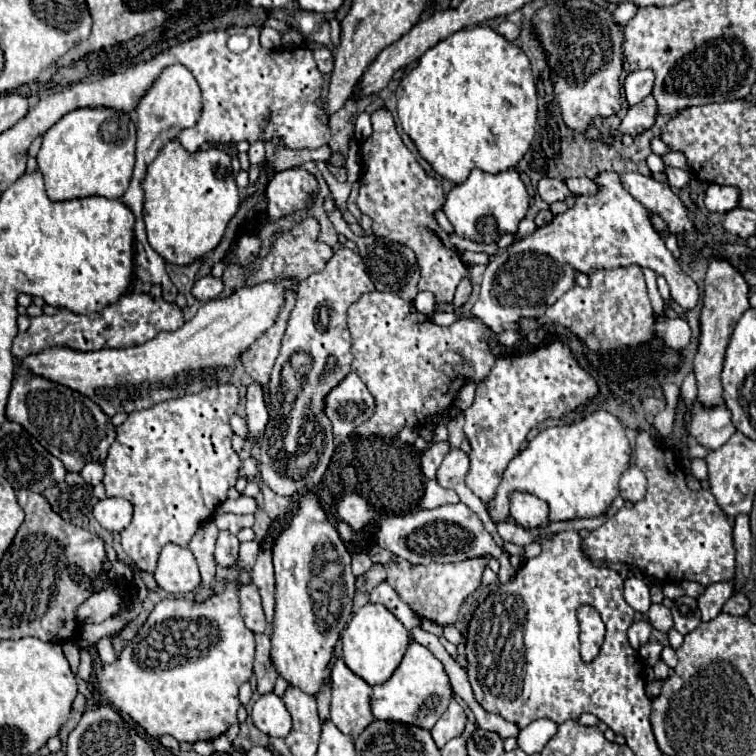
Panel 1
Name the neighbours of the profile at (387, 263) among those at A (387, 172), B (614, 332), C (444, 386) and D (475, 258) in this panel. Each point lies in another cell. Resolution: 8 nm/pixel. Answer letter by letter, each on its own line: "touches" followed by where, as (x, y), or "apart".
A: touches (407, 247)
B: apart
C: touches (394, 293)
D: apart

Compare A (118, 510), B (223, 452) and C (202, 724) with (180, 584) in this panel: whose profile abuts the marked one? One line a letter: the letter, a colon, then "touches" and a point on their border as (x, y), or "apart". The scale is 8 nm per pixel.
A: apart
B: touches (161, 550)
C: touches (175, 596)

